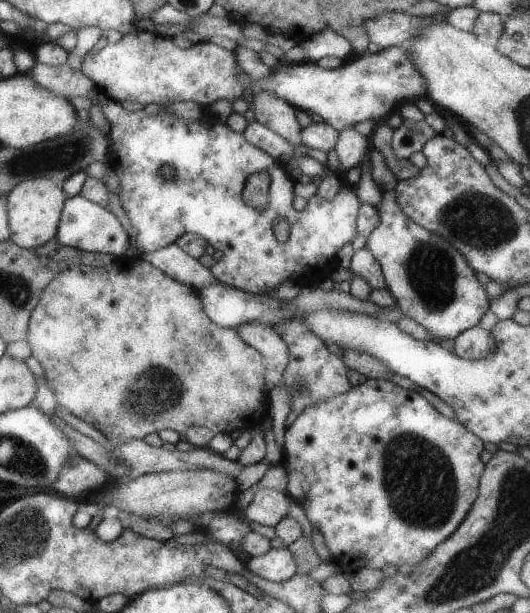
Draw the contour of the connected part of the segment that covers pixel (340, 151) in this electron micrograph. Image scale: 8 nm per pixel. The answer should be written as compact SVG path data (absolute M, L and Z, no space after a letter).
M353 127L344 128L338 132L334 150L341 163L339 171L359 166L364 154L367 154L371 147L370 137L361 134Z

